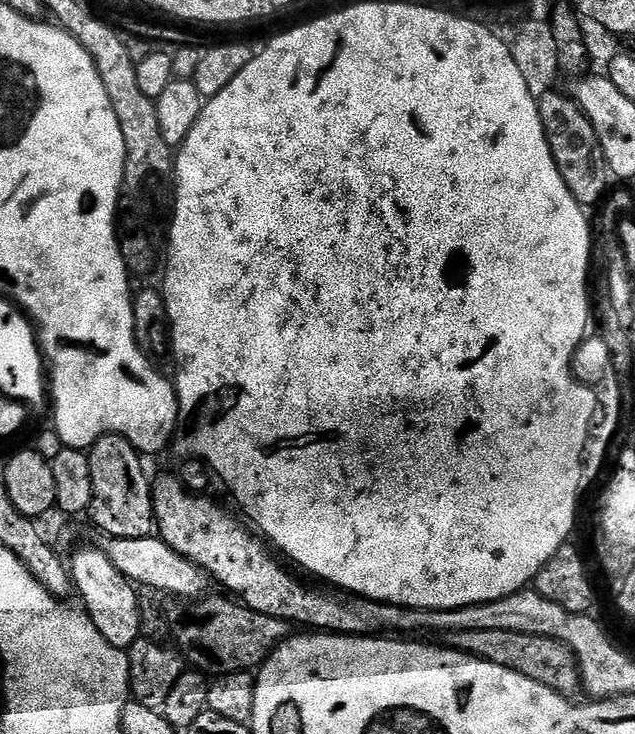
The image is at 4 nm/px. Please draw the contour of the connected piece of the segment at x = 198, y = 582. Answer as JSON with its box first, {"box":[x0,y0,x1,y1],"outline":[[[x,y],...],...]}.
{"box":[106,535,210,601],"outline":[[[155,535],[146,538],[111,538],[107,541],[106,551],[110,562],[118,568],[127,580],[141,589],[153,588],[156,592],[165,592],[168,596],[184,596],[185,601],[203,597],[209,591],[210,578],[194,562],[182,558],[166,542]]]}

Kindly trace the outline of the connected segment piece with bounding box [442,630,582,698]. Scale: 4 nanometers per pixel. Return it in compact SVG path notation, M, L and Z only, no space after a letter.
M510 630L445 632L442 640L456 652L506 666L506 670L514 670L526 678L534 678L534 682L542 682L542 686L548 686L561 696L572 698L576 691L581 691L580 665L576 663L576 655L560 640L534 634L514 634Z

